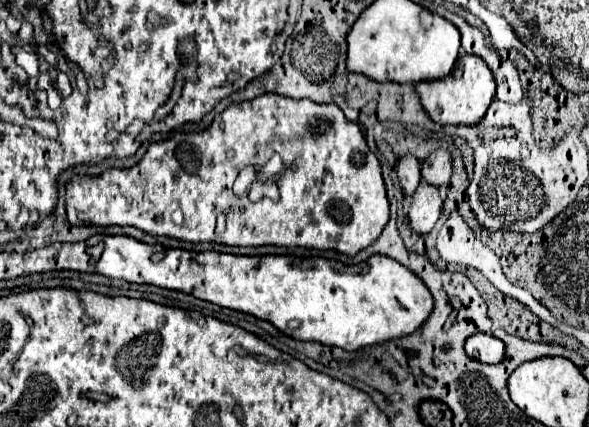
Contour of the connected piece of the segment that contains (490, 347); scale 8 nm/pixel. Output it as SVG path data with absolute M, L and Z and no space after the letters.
M477 332L477 334L467 338L465 352L473 360L479 360L479 362L485 362L485 364L497 364L505 356L505 346L499 338Z

